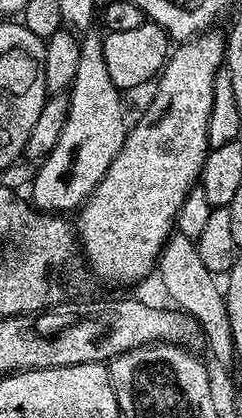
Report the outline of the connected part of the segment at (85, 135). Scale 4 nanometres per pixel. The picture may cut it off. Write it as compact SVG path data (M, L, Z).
M90 29L80 38L77 73L68 96L68 115L64 129L50 154L38 166L39 174L31 185L30 200L43 211L78 210L99 186L105 171L117 159L129 132L123 110L124 94L113 83L105 64L104 36Z

